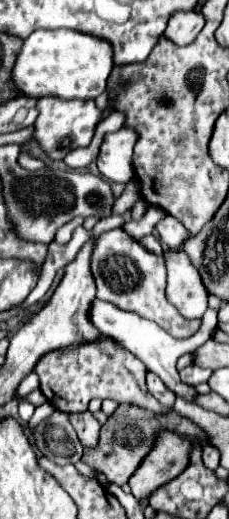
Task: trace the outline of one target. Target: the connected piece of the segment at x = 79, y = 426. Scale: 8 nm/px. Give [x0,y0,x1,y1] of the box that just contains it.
[71,412,101,446]

